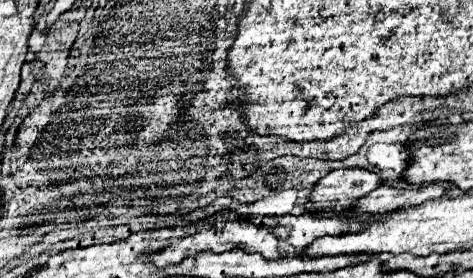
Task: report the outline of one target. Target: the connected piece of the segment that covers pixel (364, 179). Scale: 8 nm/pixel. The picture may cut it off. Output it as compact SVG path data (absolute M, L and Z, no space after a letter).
M360 167L332 171L316 183L306 209L310 213L322 211L328 215L336 215L342 209L352 207L358 199L374 191L378 185L382 185L382 179L376 171Z

